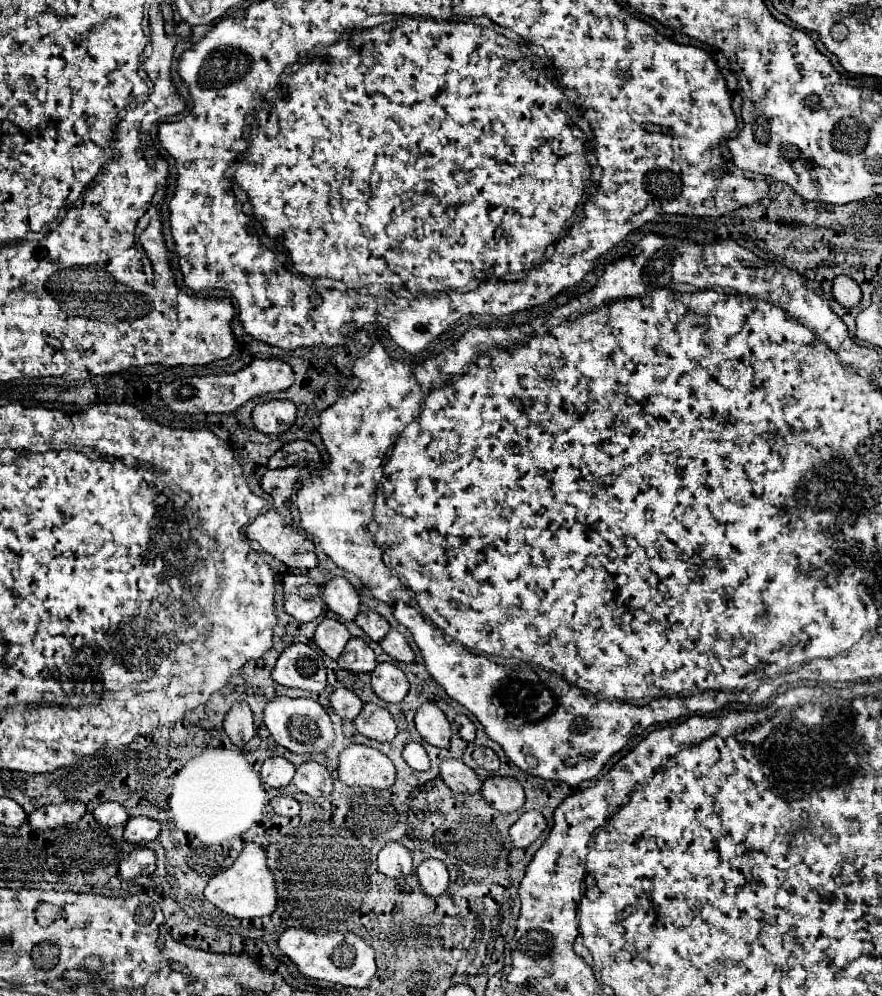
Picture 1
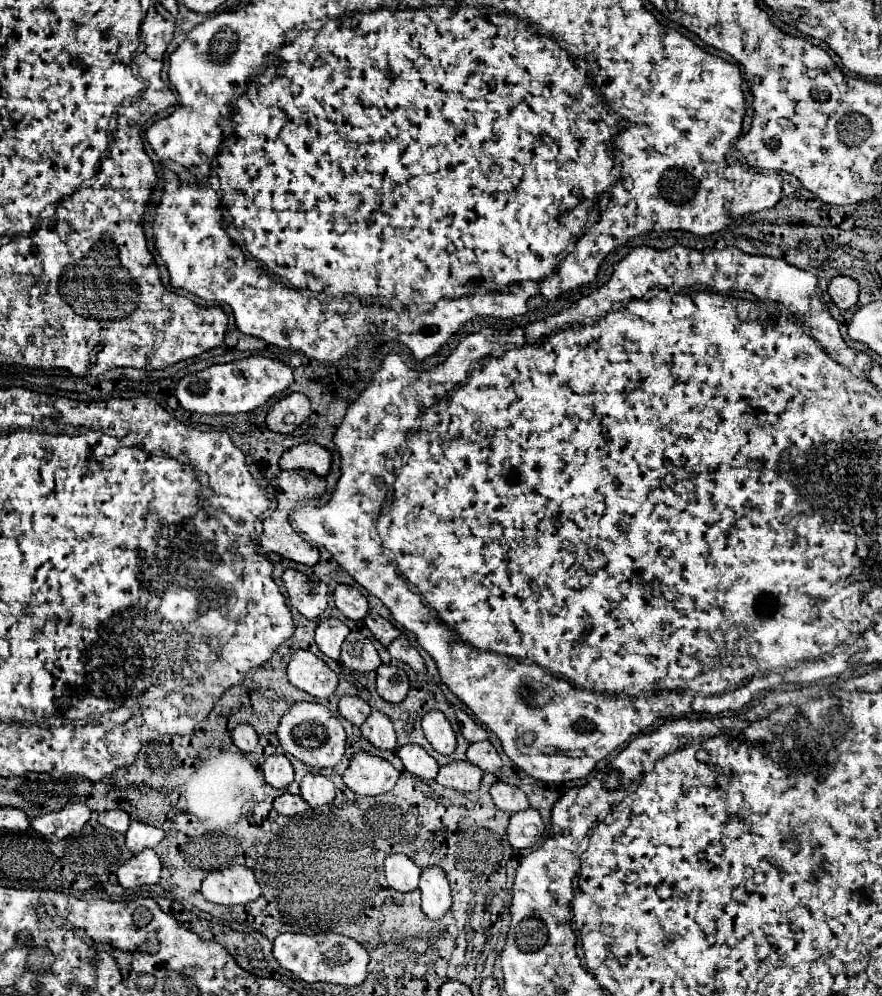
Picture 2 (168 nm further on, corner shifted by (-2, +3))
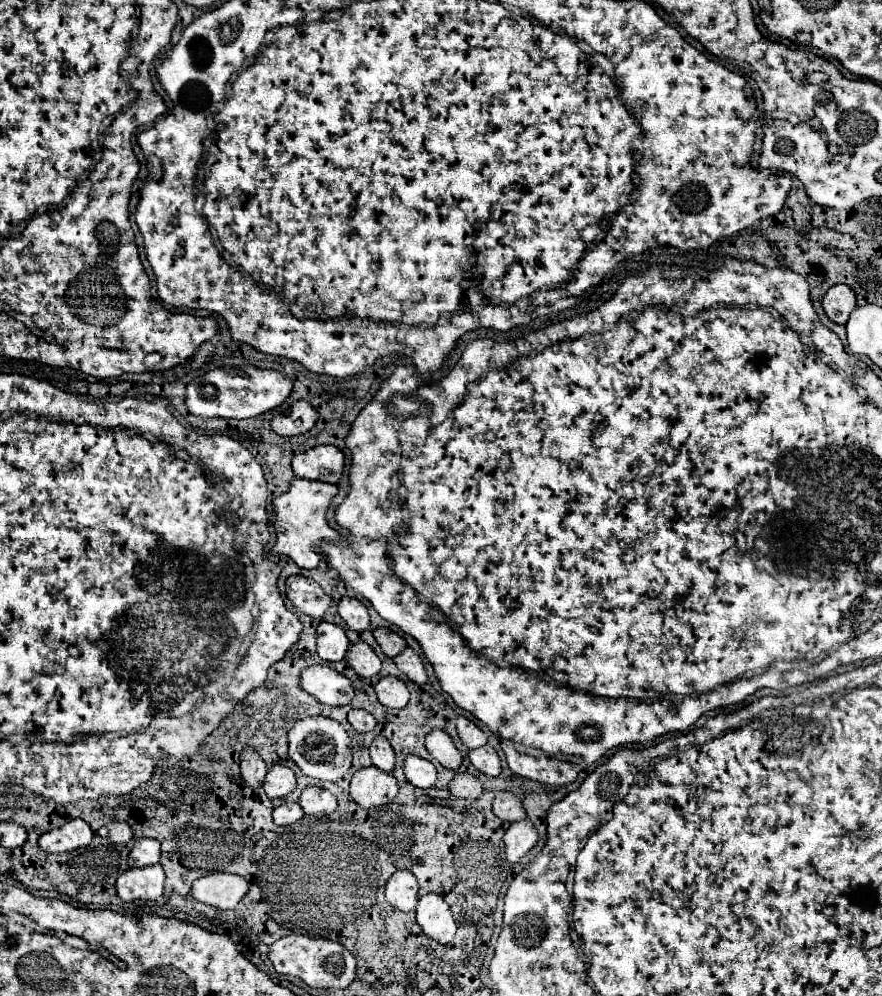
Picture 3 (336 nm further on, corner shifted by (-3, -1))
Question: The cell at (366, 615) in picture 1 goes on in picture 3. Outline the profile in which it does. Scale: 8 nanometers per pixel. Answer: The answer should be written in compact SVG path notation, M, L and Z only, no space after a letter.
M377 627L377 629L373 631L373 637L377 639L377 643L381 645L381 649L383 649L383 653L385 653L387 657L395 657L395 655L399 655L399 653L405 649L403 637L399 637L397 633L389 631L387 627Z

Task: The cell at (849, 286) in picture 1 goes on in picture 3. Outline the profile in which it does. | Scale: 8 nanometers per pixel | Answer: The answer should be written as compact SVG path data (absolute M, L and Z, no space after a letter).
M833 285L823 295L823 309L827 317L839 325L845 325L849 321L849 315L855 307L855 293L853 289L849 289L849 285Z

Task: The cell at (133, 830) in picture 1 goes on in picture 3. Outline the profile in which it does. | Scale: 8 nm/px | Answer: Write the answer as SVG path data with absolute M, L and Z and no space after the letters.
M151 837L135 839L135 845L129 853L129 867L147 867L159 863L161 857L161 843Z

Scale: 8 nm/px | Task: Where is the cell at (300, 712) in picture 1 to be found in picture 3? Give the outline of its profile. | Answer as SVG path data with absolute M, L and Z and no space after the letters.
M305 717L299 719L289 731L289 757L307 777L319 781L337 781L351 767L351 739L343 725L329 717Z

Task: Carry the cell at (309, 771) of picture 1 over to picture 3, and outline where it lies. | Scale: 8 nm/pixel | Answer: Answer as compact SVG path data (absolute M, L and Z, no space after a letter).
M309 785L299 797L299 805L307 815L329 815L337 809L337 799L327 789Z

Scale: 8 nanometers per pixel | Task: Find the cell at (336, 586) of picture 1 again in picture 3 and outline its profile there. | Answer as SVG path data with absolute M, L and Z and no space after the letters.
M343 597L339 601L339 615L353 631L365 631L369 627L369 613L367 607L357 597Z

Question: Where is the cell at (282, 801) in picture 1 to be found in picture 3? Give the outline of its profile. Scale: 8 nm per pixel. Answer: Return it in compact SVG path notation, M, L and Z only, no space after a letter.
M279 803L275 809L273 809L273 821L277 825L291 825L295 821L299 821L303 817L303 809L299 803Z

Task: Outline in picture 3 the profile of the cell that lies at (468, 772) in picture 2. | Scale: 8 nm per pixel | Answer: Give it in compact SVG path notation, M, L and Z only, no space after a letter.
M455 773L455 777L449 783L449 791L455 797L461 797L461 799L477 799L481 795L483 787L481 787L481 781L475 775Z

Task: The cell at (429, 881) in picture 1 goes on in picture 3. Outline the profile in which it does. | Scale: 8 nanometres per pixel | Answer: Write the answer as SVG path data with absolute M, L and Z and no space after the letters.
M427 893L419 897L417 923L427 937L443 945L447 945L457 931L457 925L455 925L455 919L451 915L447 901L437 893Z

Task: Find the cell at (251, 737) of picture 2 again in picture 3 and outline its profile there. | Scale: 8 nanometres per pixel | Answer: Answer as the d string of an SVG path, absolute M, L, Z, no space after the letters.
M245 747L241 751L241 763L239 765L241 765L241 777L243 777L245 785L257 787L263 783L263 777L267 773L267 765L253 747Z

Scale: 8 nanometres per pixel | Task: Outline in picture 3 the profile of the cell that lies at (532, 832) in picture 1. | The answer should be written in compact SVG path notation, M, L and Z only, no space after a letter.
M529 819L511 823L511 827L505 831L505 837L503 837L507 847L507 861L511 865L519 863L521 857L537 845L537 839L539 839L539 833Z

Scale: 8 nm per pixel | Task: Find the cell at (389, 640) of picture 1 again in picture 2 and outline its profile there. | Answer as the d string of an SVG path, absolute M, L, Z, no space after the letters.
M400 635L396 641L392 641L392 645L388 647L388 653L390 653L394 659L398 659L398 661L410 665L414 671L426 671L424 659L422 659L420 653L416 651L416 647L412 647L412 645L408 643L406 635Z

